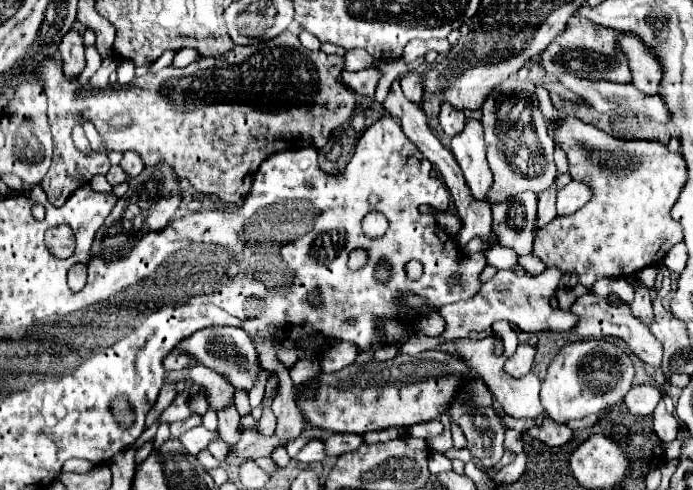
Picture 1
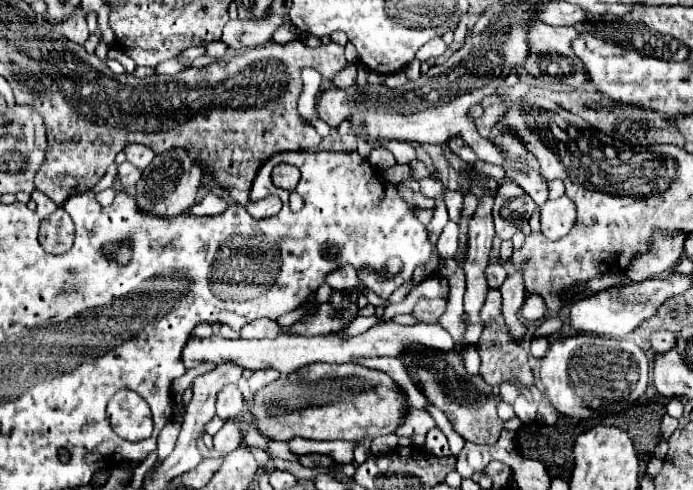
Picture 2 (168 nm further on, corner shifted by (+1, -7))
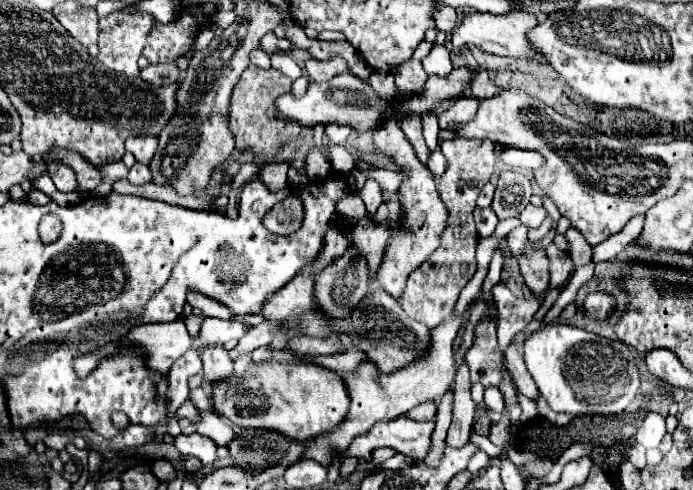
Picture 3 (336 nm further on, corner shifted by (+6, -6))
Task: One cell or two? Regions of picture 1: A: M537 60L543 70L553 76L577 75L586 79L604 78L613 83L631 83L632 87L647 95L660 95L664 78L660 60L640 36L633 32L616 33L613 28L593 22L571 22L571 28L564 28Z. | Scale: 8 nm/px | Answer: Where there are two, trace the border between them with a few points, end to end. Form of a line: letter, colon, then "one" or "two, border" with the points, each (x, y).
A: two, border (618, 33), (616, 48), (627, 61), (630, 82)

